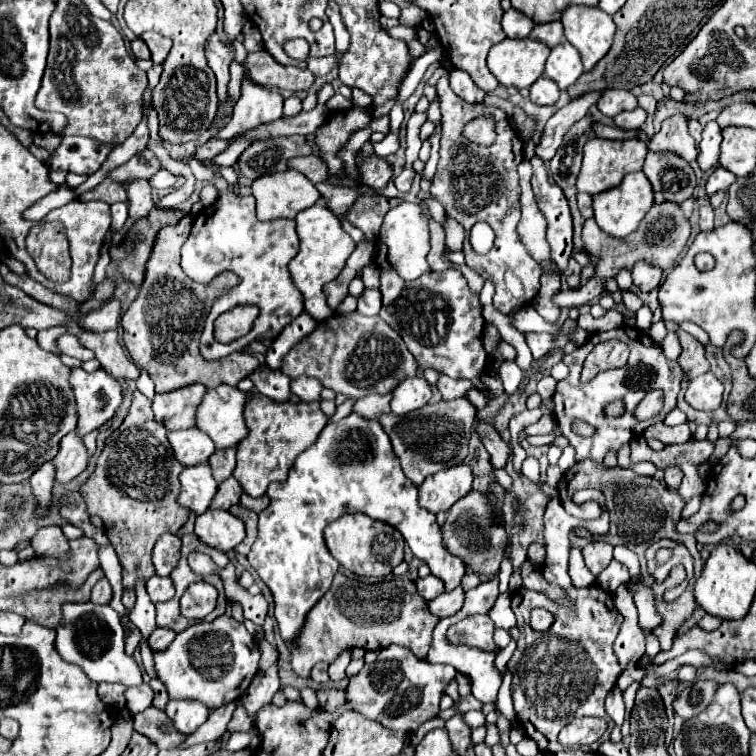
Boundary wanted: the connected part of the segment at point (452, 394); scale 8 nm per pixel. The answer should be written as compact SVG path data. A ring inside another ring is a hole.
M441 375L439 381L437 381L437 387L439 387L443 399L459 399L459 397L463 397L473 385L471 385L469 381L459 381L459 379Z

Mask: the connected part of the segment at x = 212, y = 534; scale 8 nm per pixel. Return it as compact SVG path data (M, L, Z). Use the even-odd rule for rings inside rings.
M207 509L195 521L195 535L209 547L229 553L243 541L245 525L229 511Z

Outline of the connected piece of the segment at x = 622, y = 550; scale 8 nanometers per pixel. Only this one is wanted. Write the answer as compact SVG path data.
M617 545L617 547L615 547L615 559L617 559L619 563L623 563L623 565L629 569L631 575L637 575L637 573L639 573L637 555L635 555L631 549L627 549L625 545Z

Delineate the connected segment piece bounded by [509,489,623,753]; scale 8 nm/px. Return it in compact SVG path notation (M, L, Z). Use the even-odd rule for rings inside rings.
M583 489L575 493L575 503L577 501L599 501L602 508L601 517L593 521L575 519L563 509L561 499L557 495L547 503L547 511L545 511L547 559L543 565L543 575L549 583L557 583L565 591L569 605L561 605L549 599L547 595L541 595L537 591L527 591L527 589L515 591L511 601L511 609L517 617L517 627L521 631L521 639L509 661L509 669L513 671L511 697L513 697L515 711L519 715L519 721L525 729L525 735L531 737L539 745L539 749L545 753L561 751L557 735L573 717L583 717L583 715L603 717L607 719L609 733L611 733L613 721L605 713L603 701L607 693L615 687L615 681L621 673L617 657L613 653L613 641L623 621L621 613L617 613L609 593L605 593L597 585L577 589L573 587L567 573L569 533L580 526L590 528L590 532L596 534L605 534L609 530L610 520L605 506L605 495L597 489ZM533 609L547 609L549 613L553 613L555 621L549 627L549 631L539 633L531 629L529 617Z

